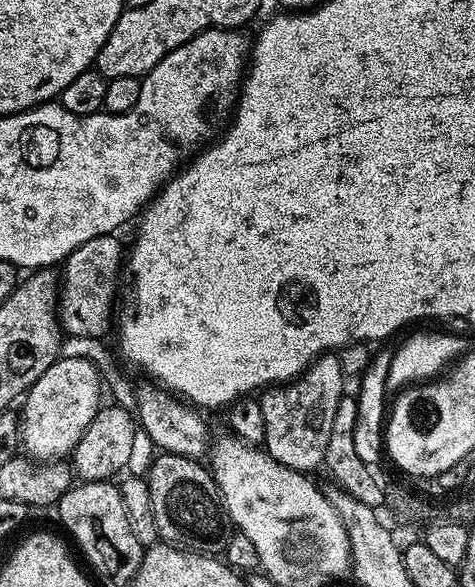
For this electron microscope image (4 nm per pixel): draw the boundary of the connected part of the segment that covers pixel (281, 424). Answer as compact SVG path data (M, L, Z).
M326 354L320 358L319 361L313 363L309 367L305 375L283 385L276 386L271 389L272 400L266 398L260 400L262 406L262 422L264 423L264 442L263 447L266 449L268 455L273 456L278 462L282 462L282 466L286 466L290 470L298 470L305 474L315 473L315 468L318 469L324 463L324 455L326 454L326 442L330 442L330 429L334 426L334 413L338 410L338 402L340 397L344 395L342 390L342 382L340 381L340 357L336 354Z

